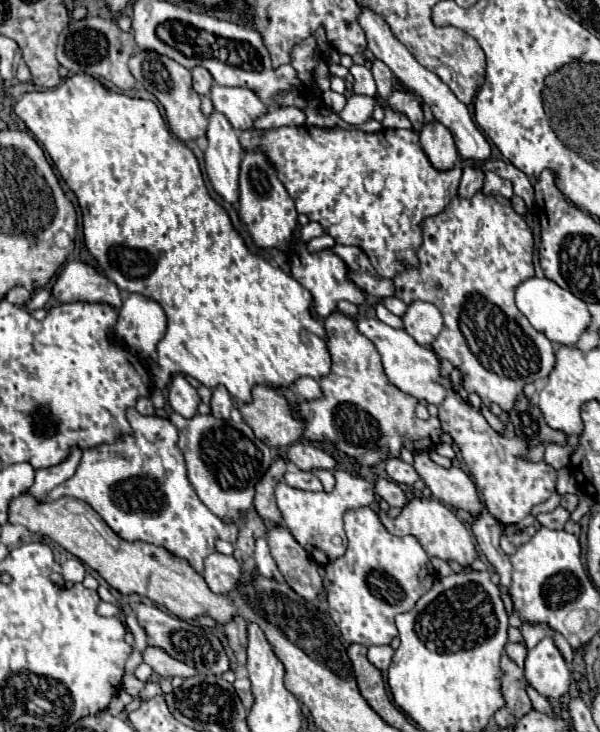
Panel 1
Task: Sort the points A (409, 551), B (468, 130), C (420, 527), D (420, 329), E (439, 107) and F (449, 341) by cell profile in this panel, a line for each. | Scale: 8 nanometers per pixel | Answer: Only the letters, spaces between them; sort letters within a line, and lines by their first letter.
A
B E
C
D
F

